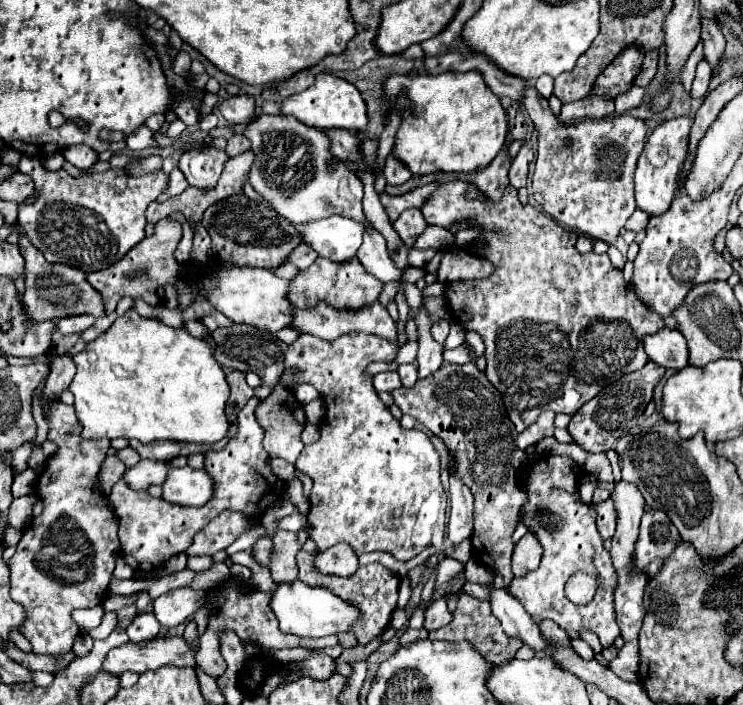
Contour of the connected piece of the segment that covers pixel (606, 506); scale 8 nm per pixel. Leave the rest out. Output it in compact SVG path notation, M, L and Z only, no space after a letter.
M612 499L596 505L598 511L598 531L602 539L610 539L616 531L616 509L612 507Z

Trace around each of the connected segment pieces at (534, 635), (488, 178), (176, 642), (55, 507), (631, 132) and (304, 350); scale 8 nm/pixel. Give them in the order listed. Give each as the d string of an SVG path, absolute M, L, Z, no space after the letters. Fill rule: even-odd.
M486 583L484 587L490 591L492 613L502 623L502 627L504 627L504 631L508 635L522 639L534 651L548 649L548 643L540 635L538 625L530 619L530 615L524 611L524 607L522 607L522 603L518 599L508 595L504 589L496 589L494 583Z
M508 133L508 139L506 139L506 147L498 153L498 157L486 167L486 169L480 169L480 171L474 171L474 173L430 173L430 175L418 175L418 177L410 177L410 181L406 181L402 187L386 187L386 191L390 195L402 195L402 191L412 191L420 185L426 185L426 183L446 183L446 181L466 181L466 183L472 183L478 187L480 193L484 193L486 199L490 201L498 201L504 193L504 189L508 187L508 169L512 165L512 159L508 155L508 147L512 143L512 135Z
M184 637L152 639L148 643L126 643L108 651L102 671L110 675L122 675L124 671L146 673L162 665L196 667L196 651L184 641Z
M56 401L50 409L48 439L58 445L58 451L54 457L48 459L44 471L36 481L36 491L44 503L44 513L40 517L34 517L24 527L16 553L12 555L12 559L8 559L8 567L12 573L10 595L26 609L22 635L32 643L34 653L38 655L60 655L72 649L74 641L80 635L80 629L72 621L72 611L96 607L104 601L106 587L116 565L116 547L120 545L116 515L106 507L106 497L98 485L98 471L106 457L106 447L110 447L110 439L90 439L84 447L74 407Z
M532 85L526 89L524 107L538 129L536 169L532 175L534 199L556 221L576 227L590 237L614 243L626 219L636 209L634 169L644 149L646 123L632 115L620 115L564 125L552 115L548 101Z
M396 323L396 327L400 331L400 343L388 343L386 339L368 333L348 333L334 341L316 339L314 335L300 335L284 353L284 371L296 369L296 383L314 385L326 403L326 417L320 423L320 439L306 445L296 461L296 469L308 473L314 481L310 491L308 537L318 545L318 551L344 541L356 555L368 551L388 551L398 561L408 561L428 545L434 545L438 551L444 549L446 495L440 483L438 453L426 433L400 427L400 421L394 419L388 407L380 401L372 385L372 375L366 375L366 367L370 363L392 363L398 349L408 343L406 323Z

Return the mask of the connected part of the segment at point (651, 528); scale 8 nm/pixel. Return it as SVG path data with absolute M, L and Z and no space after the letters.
M650 509L642 515L640 537L636 543L634 563L636 567L652 577L664 563L666 557L676 549L680 541L678 529L672 525L668 515L660 509Z

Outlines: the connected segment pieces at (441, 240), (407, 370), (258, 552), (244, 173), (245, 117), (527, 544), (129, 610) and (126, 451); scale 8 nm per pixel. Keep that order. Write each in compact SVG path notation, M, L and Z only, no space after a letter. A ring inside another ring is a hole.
M430 225L414 243L414 247L418 249L428 249L428 247L434 247L436 251L446 251L454 245L454 237L450 231L446 231L444 227L438 227L438 225Z
M400 365L398 367L398 375L400 375L404 387L412 387L416 383L416 379L418 379L416 365Z
M270 537L260 539L252 549L254 549L254 557L256 557L256 561L268 567L268 565L270 565L270 553L272 553L272 539L270 539Z
M246 151L246 153L240 153L240 155L228 159L228 163L224 165L222 177L218 179L216 187L212 187L212 189L216 189L216 201L242 191L242 185L248 181L252 157L254 157L252 151Z
M236 95L222 103L220 113L230 123L248 123L254 117L254 97L250 95Z
M526 533L516 543L516 549L514 549L514 555L512 555L512 573L514 573L514 577L522 577L522 575L534 571L538 567L540 559L542 559L540 543L536 541L536 537L532 533Z
M135 604L122 608L117 612L118 615L118 627L121 629L126 628L130 622L131 619L135 617L136 615L136 606Z
M124 447L124 449L118 451L116 455L126 463L126 467L134 467L134 465L140 461L140 455L138 455L132 447Z

